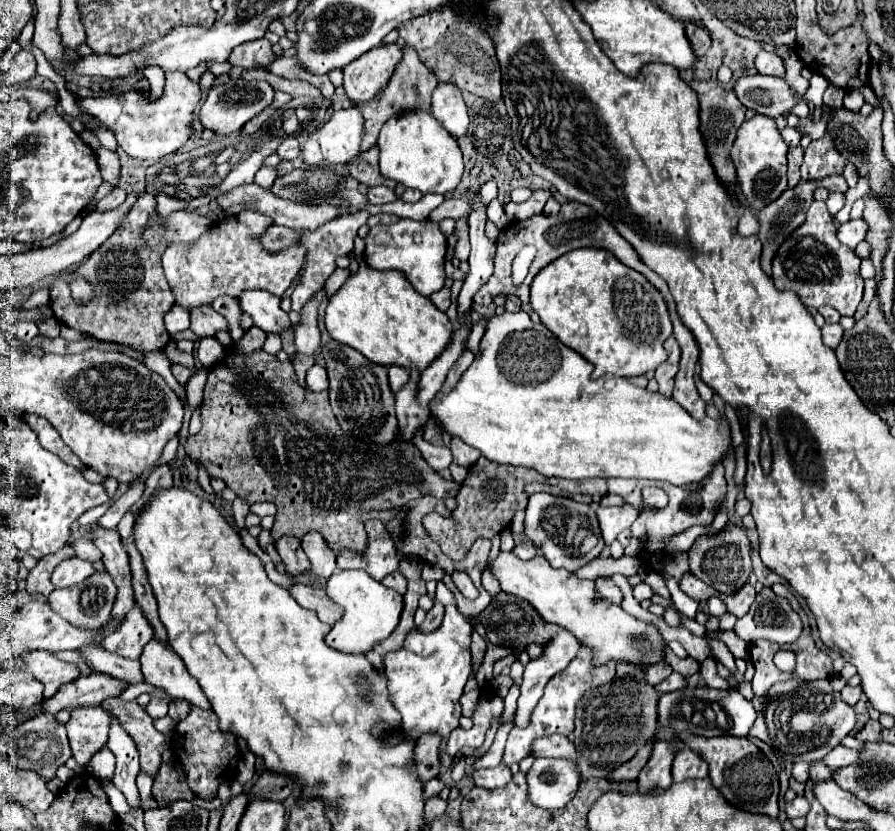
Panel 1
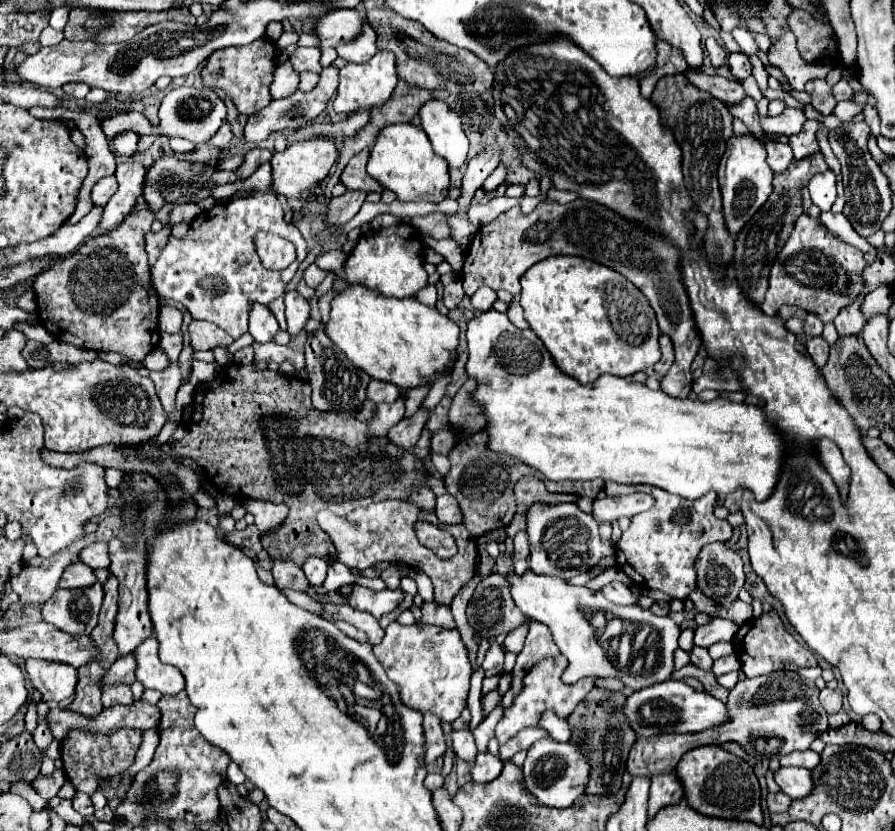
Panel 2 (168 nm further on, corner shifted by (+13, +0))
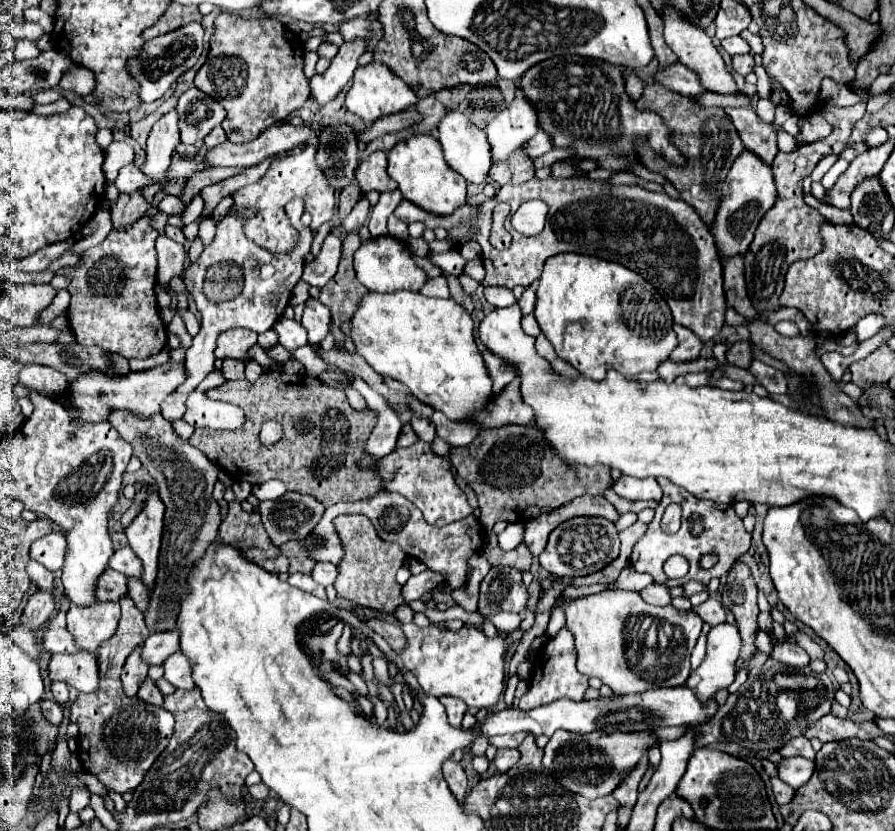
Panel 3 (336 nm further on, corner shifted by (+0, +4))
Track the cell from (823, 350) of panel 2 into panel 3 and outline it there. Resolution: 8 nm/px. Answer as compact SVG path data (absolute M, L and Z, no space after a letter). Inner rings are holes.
M826 352L820 360L822 360L824 368L828 370L828 374L832 376L832 380L836 380L836 382L842 378L844 370L854 362L852 356L842 356L838 352Z

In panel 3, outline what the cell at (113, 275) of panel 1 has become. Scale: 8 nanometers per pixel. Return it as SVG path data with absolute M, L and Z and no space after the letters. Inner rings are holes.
M140 218L128 230L112 230L108 238L86 250L80 268L60 270L58 274L68 274L72 278L68 290L72 294L70 302L70 326L82 346L100 346L110 352L118 352L124 358L148 358L158 354L166 346L166 326L160 320L158 304L154 296L156 284L156 250L154 242L158 232L150 226L150 218Z

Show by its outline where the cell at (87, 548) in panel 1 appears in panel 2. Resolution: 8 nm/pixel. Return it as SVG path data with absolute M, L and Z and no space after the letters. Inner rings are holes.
M103 542L91 544L81 550L81 562L87 564L89 568L107 568L109 566L109 556L105 550Z

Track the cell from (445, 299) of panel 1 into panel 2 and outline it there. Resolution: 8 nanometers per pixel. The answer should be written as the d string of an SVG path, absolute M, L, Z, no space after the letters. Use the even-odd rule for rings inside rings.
M425 286L423 290L419 290L417 292L417 296L415 296L417 300L421 300L423 304L427 304L427 306L435 306L435 302L437 302L437 292L435 292L435 286Z

